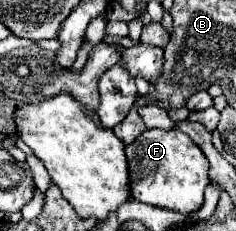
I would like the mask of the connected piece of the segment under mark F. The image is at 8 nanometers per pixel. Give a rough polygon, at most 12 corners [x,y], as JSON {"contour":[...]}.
{"contour":[[180,129],[126,145],[130,197],[194,213],[208,159]]}

